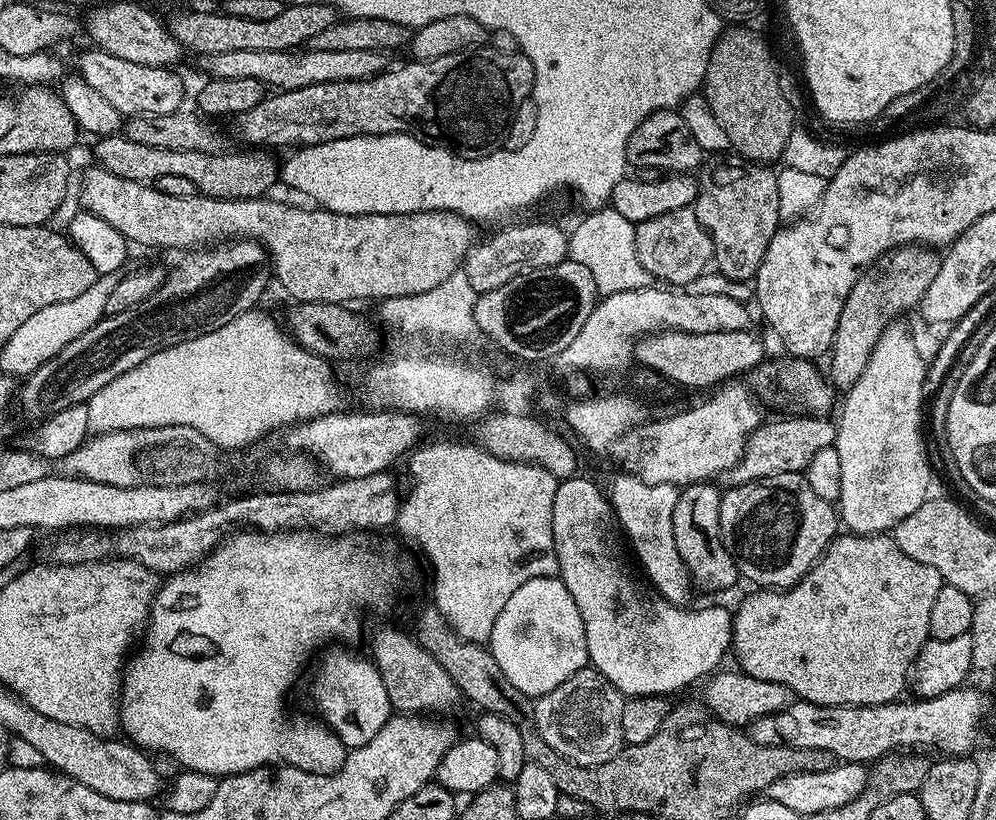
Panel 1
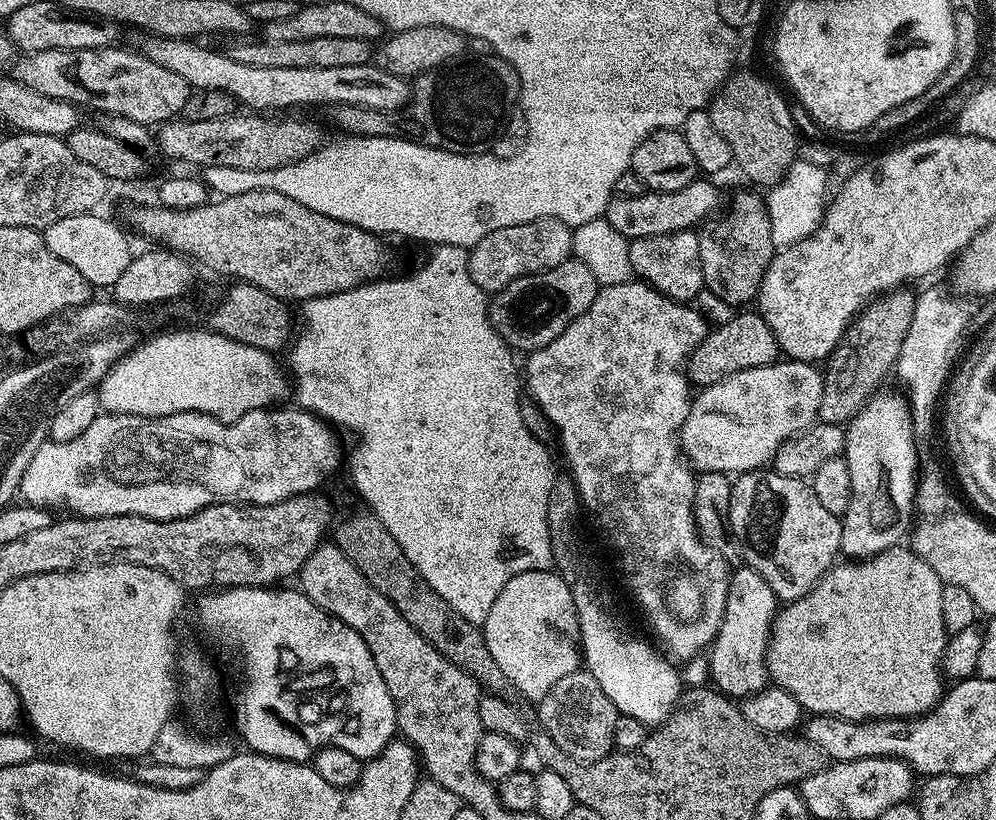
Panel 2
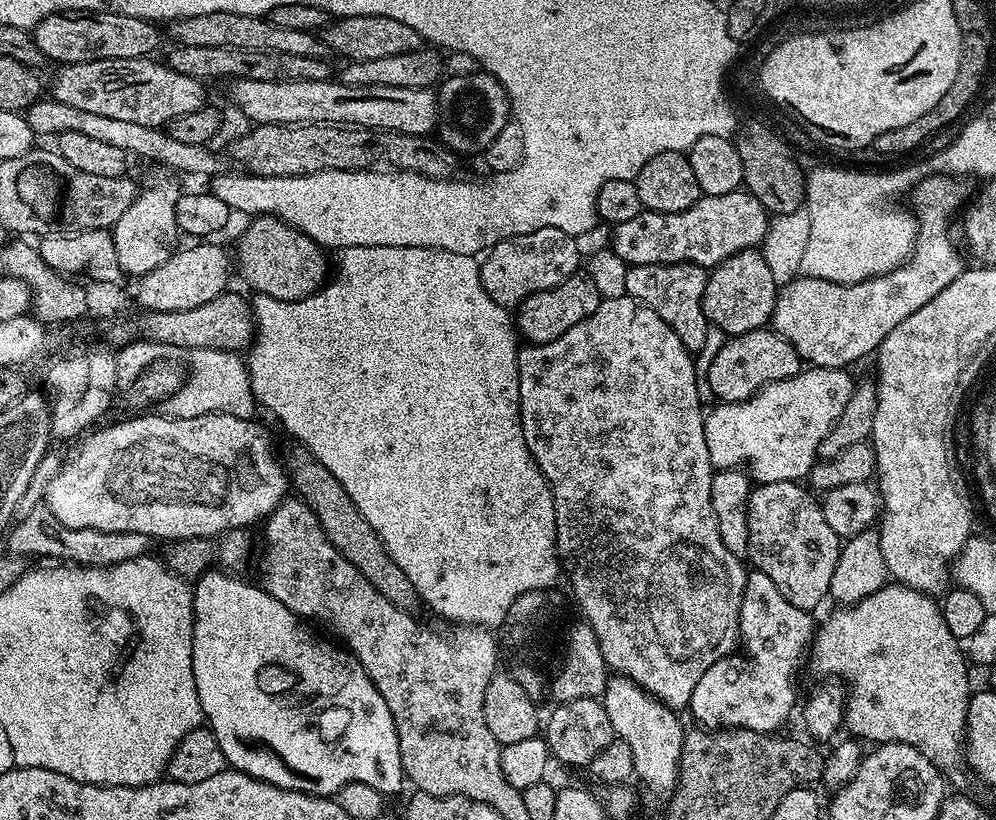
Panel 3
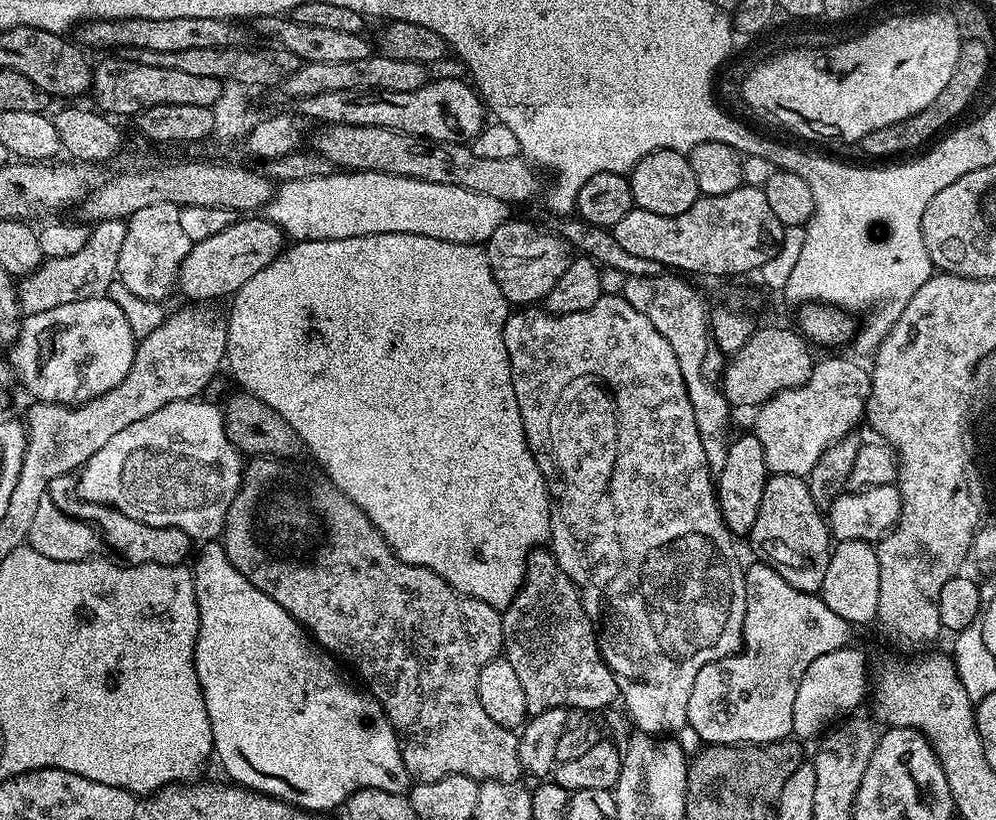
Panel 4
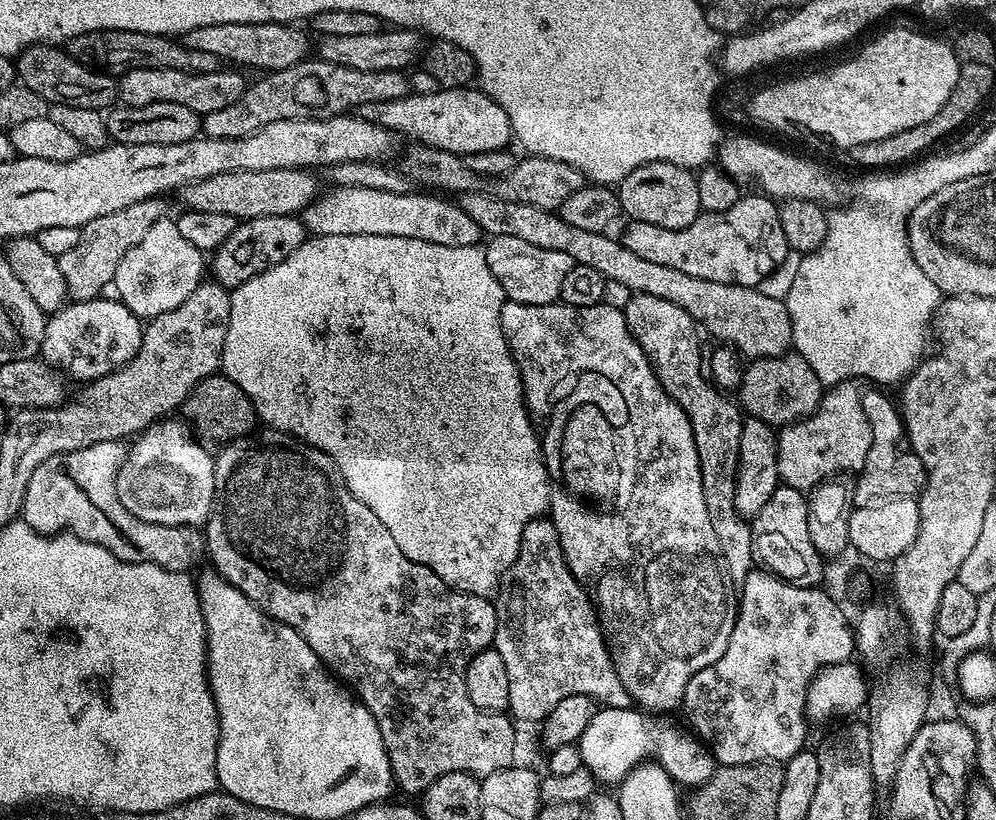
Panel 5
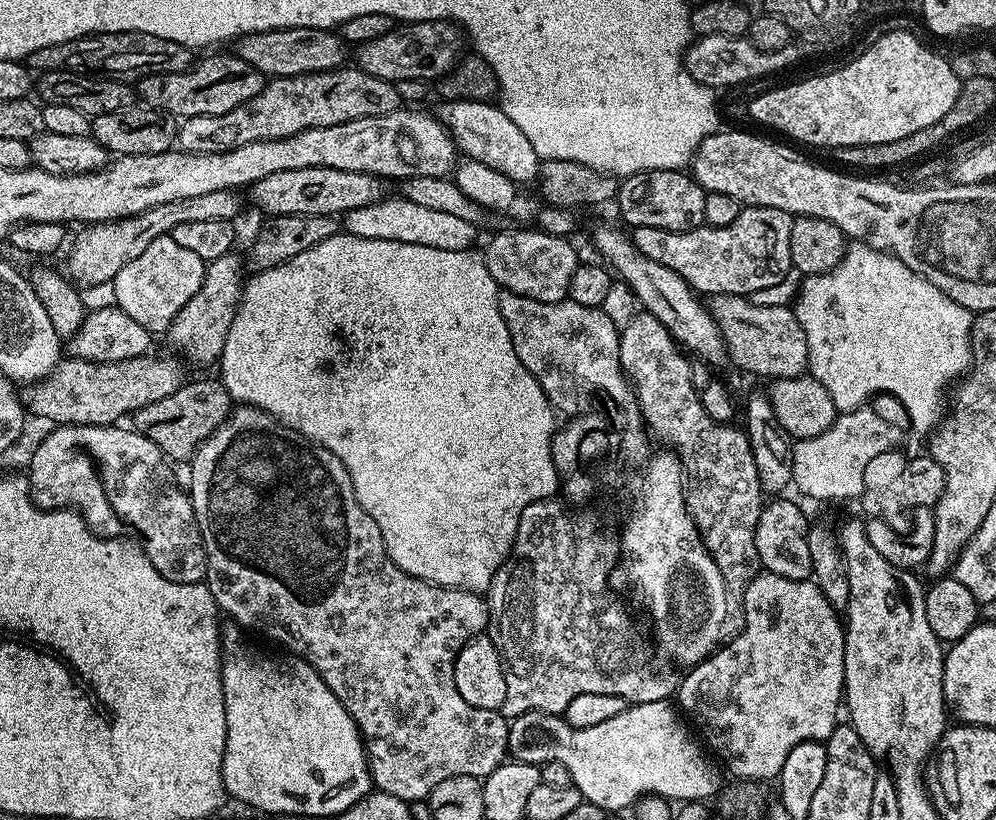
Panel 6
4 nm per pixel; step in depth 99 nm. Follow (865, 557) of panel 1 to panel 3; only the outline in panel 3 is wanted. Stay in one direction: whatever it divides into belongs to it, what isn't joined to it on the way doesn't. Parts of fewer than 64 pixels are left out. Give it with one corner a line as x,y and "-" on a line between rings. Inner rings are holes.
888,582
883,588
856,602
854,606
837,607
837,612
830,613
821,624
819,621
810,645
810,660
812,656
812,668
820,675
820,678
835,678
846,685
843,727
847,730
849,728
853,732
849,732
853,737
859,738
861,741
873,740
871,743
876,746
881,744
909,744
914,746
951,783
953,780
956,784
964,784
969,776
966,771
966,729
970,699
970,691
968,692
968,668
970,669
970,664
966,659
965,649
958,643
956,636
950,634
950,626
946,626
946,618
940,613
940,604
932,600
935,599
927,592
907,588
904,584

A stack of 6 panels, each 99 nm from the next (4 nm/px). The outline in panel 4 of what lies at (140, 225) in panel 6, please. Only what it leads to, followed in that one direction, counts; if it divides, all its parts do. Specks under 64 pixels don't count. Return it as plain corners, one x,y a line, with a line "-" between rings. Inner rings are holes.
122,220
97,221
89,231
87,242
76,254
66,256
47,257
43,264
28,276
23,276
17,283
17,300
25,315
41,313
43,310
52,310
56,306
67,302
84,301
88,297
101,296
108,289
110,283
117,277
117,264
122,251
127,223

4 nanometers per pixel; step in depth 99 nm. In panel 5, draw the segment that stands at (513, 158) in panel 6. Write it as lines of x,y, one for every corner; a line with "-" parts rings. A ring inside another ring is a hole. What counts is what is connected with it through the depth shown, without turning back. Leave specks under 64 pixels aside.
479,87
466,88
442,88
434,94
420,94
412,92
402,98
394,98
390,102
366,102
359,105
358,114
364,120
374,122
383,128
389,128
401,137
409,136
409,141
425,144
438,150
453,152
456,156
469,156
470,154
482,154
499,148
507,149
508,143
513,143
514,137
510,118
506,118
506,110
498,106
498,102
491,100

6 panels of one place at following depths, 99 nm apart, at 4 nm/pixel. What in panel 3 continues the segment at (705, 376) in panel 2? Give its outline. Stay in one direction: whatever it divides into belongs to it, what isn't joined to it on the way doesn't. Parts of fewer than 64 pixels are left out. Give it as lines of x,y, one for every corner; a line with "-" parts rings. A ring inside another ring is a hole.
767,327
755,328
753,332
734,336
725,341
708,368
708,388
717,396
715,398
717,401
733,404
748,400
765,384
797,376
802,370
802,361
794,346
790,346
786,338
782,338
776,331

